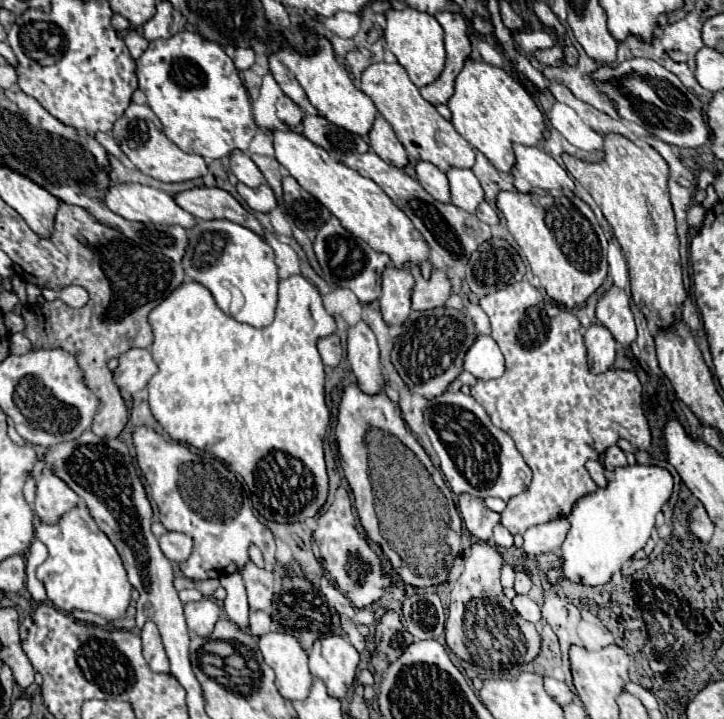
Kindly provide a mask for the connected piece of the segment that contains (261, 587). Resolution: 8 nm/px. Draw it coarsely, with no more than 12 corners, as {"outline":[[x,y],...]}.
{"outline":[[248,563],[242,579],[250,609],[266,611],[274,595],[272,571]]}

